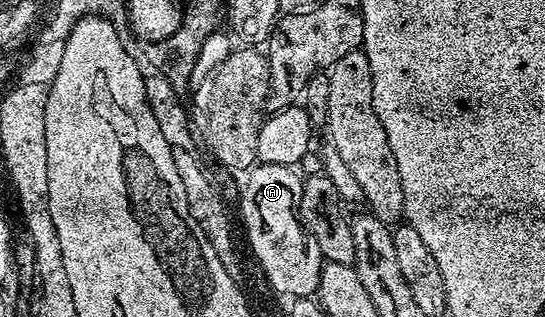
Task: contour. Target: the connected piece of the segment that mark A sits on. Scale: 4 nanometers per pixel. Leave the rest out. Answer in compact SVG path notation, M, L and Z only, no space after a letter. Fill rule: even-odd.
M257 164L247 174L248 182L243 182L242 192L238 202L240 213L244 216L242 226L246 234L246 241L252 244L250 253L265 269L269 286L280 293L285 293L288 299L297 297L312 297L320 282L320 267L322 258L318 251L318 243L304 228L300 220L300 204L302 203L302 187L304 186L301 174L290 165Z

